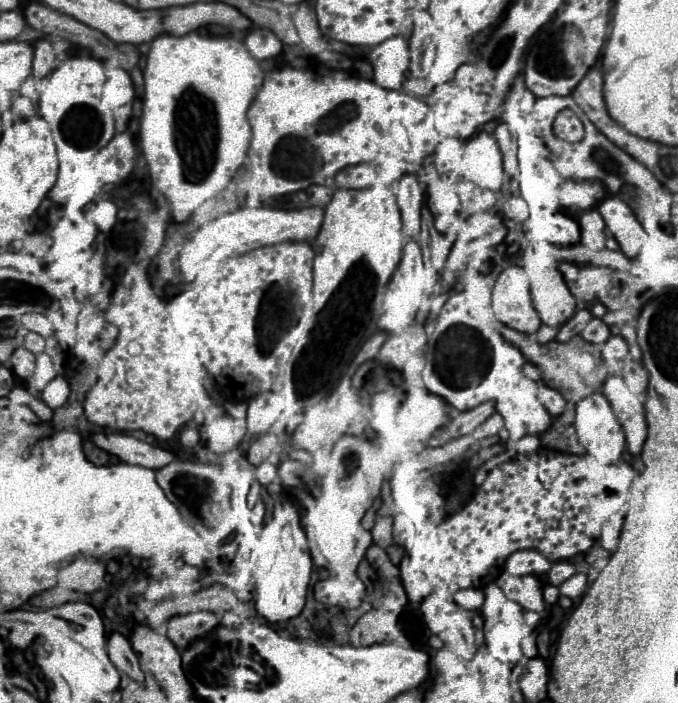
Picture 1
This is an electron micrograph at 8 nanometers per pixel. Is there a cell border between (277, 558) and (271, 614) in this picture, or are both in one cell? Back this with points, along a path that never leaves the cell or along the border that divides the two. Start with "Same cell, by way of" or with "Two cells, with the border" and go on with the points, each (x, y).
Same cell, by way of (273, 586)

